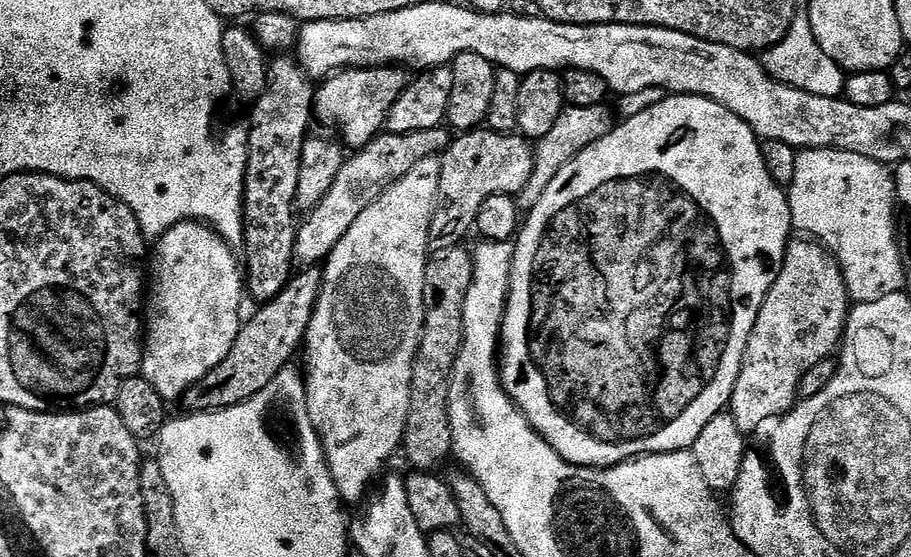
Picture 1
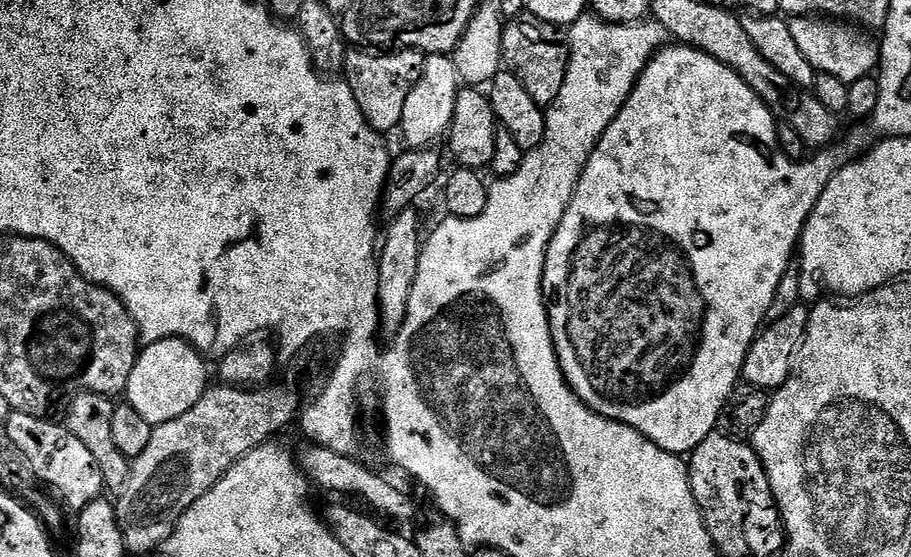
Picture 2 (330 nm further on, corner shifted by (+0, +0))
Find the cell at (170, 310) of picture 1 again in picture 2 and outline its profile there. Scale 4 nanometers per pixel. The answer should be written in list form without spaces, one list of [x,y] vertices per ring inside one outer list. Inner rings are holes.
[[[165,338],[147,345],[137,355],[136,365],[130,374],[127,403],[154,426],[186,414],[186,410],[190,410],[190,406],[194,406],[194,402],[198,402],[210,387],[208,368],[204,363],[205,357],[187,340]]]

